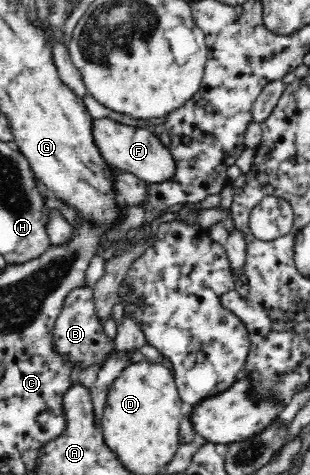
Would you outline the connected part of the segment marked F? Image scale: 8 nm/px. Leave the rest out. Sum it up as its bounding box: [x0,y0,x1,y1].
[93,118,175,183]

